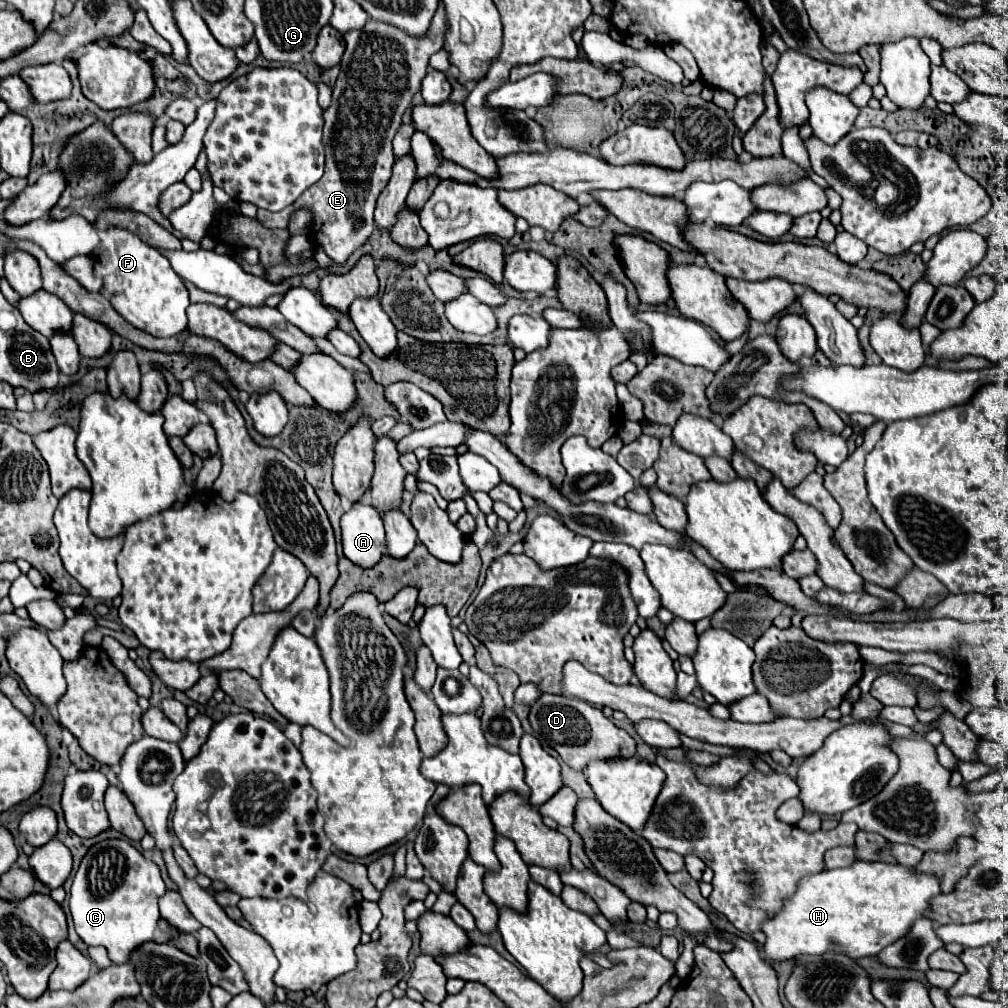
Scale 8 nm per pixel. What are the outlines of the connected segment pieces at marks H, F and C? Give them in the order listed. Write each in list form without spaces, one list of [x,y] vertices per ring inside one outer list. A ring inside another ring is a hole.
[[[857,860],[849,868],[825,870],[815,876],[805,876],[797,882],[793,896],[785,898],[781,910],[773,918],[763,920],[761,932],[765,934],[763,942],[763,960],[769,966],[779,962],[793,960],[797,956],[823,956],[827,952],[845,954],[849,958],[875,956],[885,946],[893,944],[897,938],[903,938],[909,932],[909,926],[929,910],[929,898],[939,894],[939,880],[929,874],[915,874],[911,868],[901,864],[883,864],[883,862],[861,862]]]
[[[111,228],[105,232],[101,244],[91,254],[95,274],[103,278],[103,294],[115,306],[115,310],[131,322],[135,328],[159,336],[171,338],[187,328],[187,306],[189,294],[181,278],[169,266],[169,260],[161,256],[155,248],[141,242],[135,234],[121,228]]]
[[[103,840],[95,844],[89,854],[83,858],[71,886],[69,910],[75,922],[75,930],[79,938],[87,946],[103,946],[113,964],[127,964],[131,952],[141,944],[155,938],[157,922],[159,922],[159,898],[165,894],[165,882],[157,864],[145,858],[139,850],[135,850],[127,840]]]

